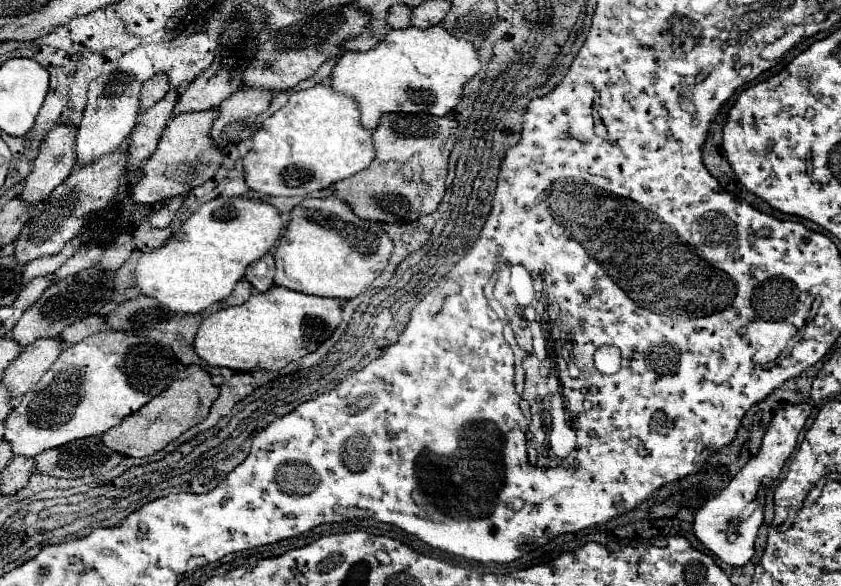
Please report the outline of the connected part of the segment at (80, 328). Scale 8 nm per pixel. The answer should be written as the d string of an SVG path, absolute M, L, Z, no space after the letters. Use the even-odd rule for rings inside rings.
M90 315L90 317L86 317L86 319L82 319L82 321L66 327L66 329L58 335L58 339L64 341L66 345L74 345L74 343L82 341L84 337L88 337L88 335L92 335L92 333L98 333L98 331L102 331L102 329L104 329L102 317Z

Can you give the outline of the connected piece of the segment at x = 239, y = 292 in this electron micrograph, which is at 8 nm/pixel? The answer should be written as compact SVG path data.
M242 279L236 283L232 295L226 299L226 305L240 305L240 303L248 301L248 297L250 297L250 283Z

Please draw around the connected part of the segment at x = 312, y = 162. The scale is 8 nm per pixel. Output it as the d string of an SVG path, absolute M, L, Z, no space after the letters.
M316 85L312 89L292 93L290 101L282 109L264 119L262 127L252 135L252 143L254 147L242 159L246 185L258 195L266 197L308 195L312 191L326 189L332 183L366 169L374 157L372 139L370 133L360 125L356 103L350 97L336 93L328 85Z

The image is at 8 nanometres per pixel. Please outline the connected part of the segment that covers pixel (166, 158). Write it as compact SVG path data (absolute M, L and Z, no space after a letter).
M200 111L200 113L182 113L180 117L172 117L166 125L156 151L148 157L142 169L140 181L132 187L134 203L156 203L176 195L188 195L194 187L206 183L214 177L220 167L222 153L210 139L210 125L216 119L216 111Z

